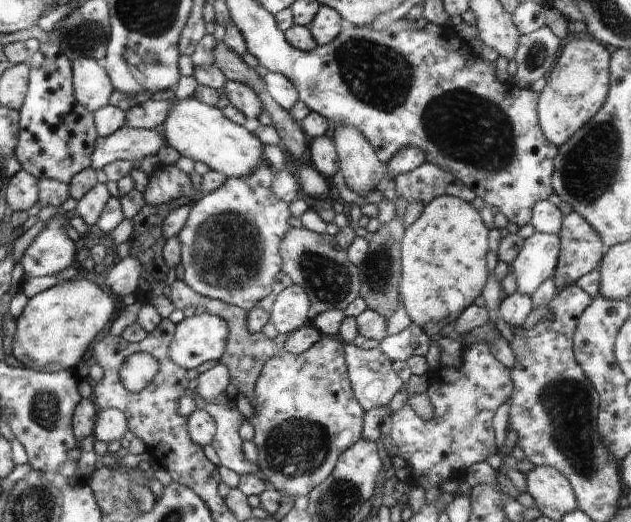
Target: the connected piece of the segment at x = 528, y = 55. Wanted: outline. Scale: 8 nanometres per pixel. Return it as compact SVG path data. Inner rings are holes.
M545 25L537 31L521 34L514 57L517 73L513 82L518 87L531 87L540 77L547 77L554 69L563 44L564 41Z

